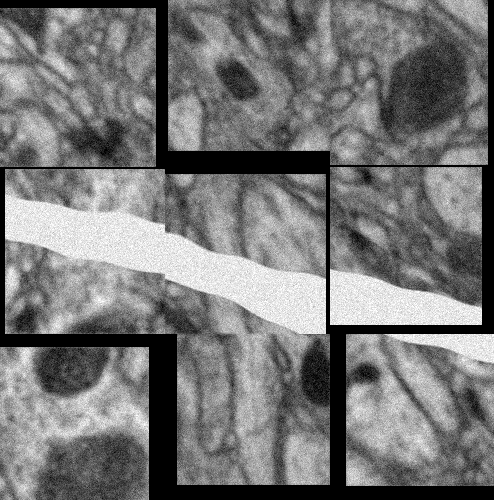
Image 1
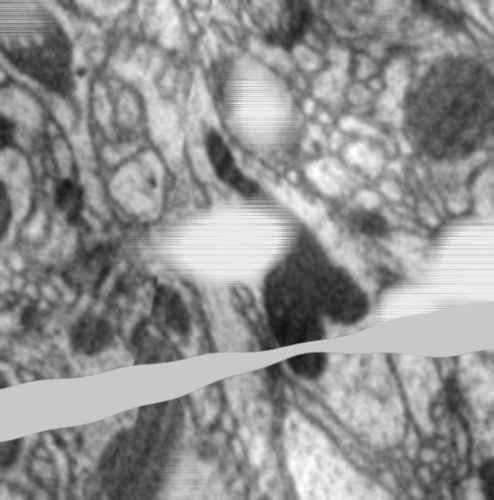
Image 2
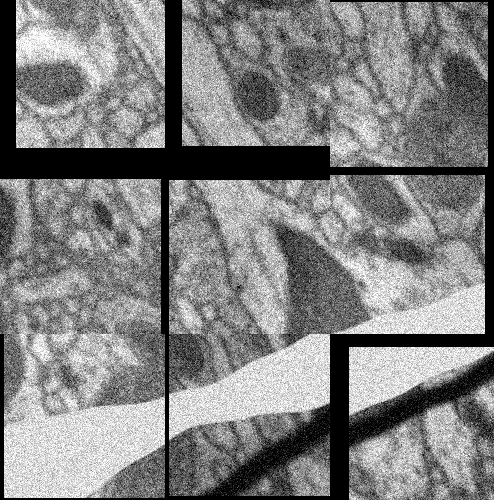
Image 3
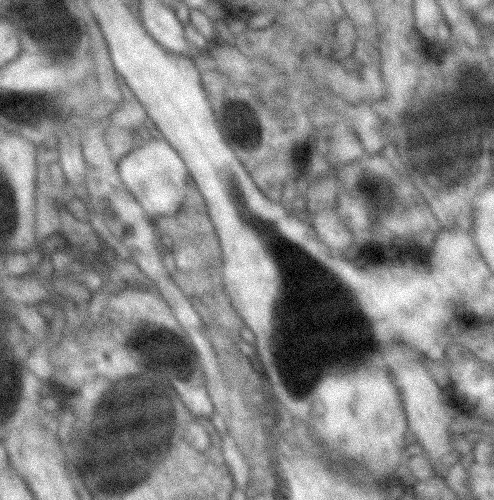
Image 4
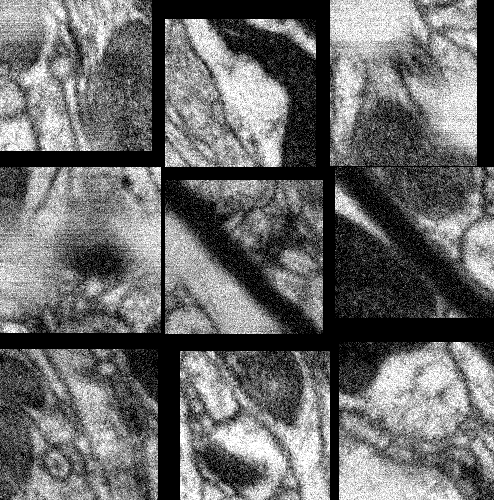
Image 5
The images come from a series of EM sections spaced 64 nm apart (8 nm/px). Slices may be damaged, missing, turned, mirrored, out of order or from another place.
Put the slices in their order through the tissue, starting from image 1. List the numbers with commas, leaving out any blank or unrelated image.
1, 2, 5, 4, 3

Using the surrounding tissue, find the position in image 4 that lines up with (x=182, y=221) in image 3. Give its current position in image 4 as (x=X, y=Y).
(x=182, y=215)

